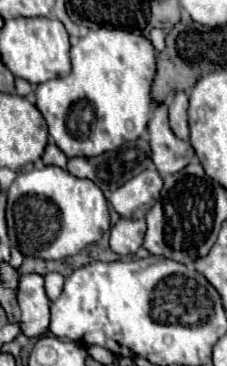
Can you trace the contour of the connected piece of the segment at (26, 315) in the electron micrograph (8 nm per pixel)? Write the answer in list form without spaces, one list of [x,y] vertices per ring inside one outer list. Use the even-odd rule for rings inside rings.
[[[37,273],[19,275],[19,307],[21,331],[29,339],[37,339],[49,331],[49,297],[45,295],[43,277]]]

